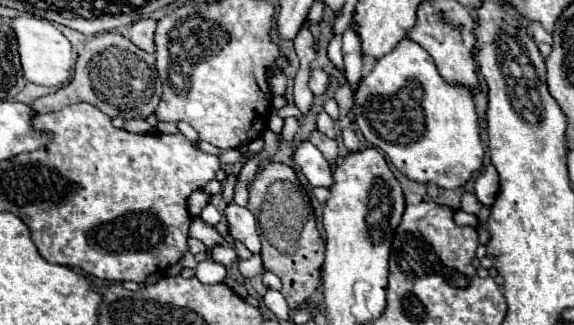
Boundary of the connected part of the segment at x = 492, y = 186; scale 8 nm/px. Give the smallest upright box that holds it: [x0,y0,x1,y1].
[472,165,498,207]

